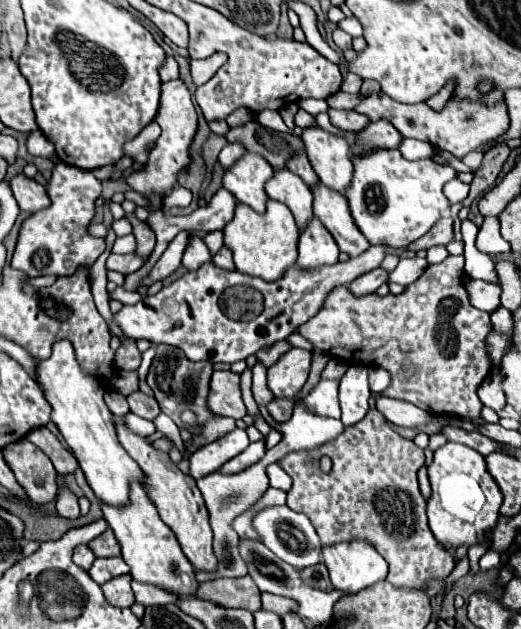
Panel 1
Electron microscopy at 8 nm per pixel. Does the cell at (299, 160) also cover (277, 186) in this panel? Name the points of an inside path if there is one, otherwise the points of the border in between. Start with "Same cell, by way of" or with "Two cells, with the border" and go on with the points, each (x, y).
Two cells, with the border (286, 168), (292, 171), (292, 173), (298, 175), (298, 177), (302, 179), (302, 181), (304, 181), (304, 183), (306, 183), (306, 185), (312, 190)

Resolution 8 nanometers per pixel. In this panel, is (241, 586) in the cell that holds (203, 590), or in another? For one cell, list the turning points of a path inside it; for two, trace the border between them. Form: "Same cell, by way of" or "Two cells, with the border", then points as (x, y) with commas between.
Same cell, by way of (222, 586)

